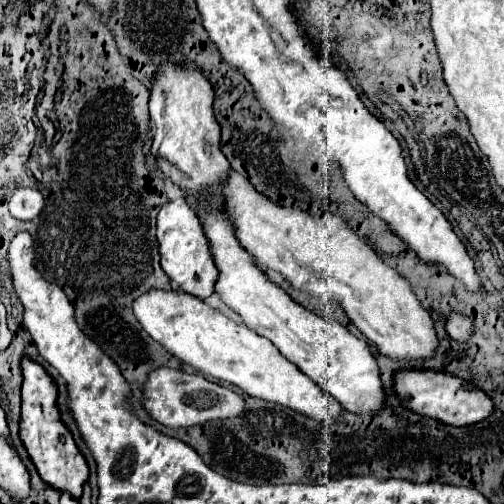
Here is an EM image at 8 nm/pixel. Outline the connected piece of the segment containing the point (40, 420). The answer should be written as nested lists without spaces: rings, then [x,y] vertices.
[[[24,358],[22,360],[22,416],[20,416],[20,440],[34,462],[40,478],[58,492],[68,492],[72,498],[82,496],[82,488],[88,482],[88,466],[78,446],[72,440],[70,430],[60,422],[60,414],[56,408],[56,384],[46,374],[46,370]]]

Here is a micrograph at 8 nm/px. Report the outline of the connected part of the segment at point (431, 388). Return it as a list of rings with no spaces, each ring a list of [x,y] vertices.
[[[400,372],[396,376],[396,386],[394,386],[394,394],[398,396],[398,400],[418,412],[418,414],[426,414],[430,418],[436,418],[444,424],[450,426],[470,426],[470,424],[478,424],[482,420],[486,420],[492,412],[494,412],[494,402],[490,396],[486,396],[480,388],[476,388],[472,382],[466,382],[462,378],[444,374],[444,372]]]

